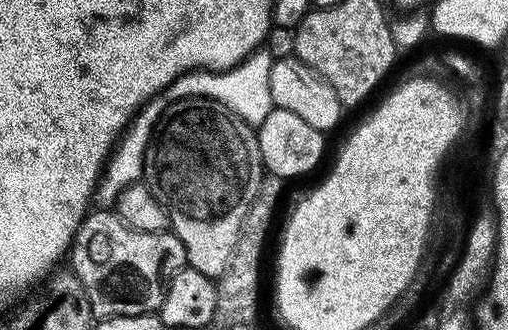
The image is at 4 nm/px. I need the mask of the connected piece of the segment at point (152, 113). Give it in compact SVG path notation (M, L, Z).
M258 49L252 55L248 55L243 62L237 67L231 68L229 71L189 71L185 75L179 76L171 85L167 85L164 91L160 91L157 96L150 99L137 115L133 122L129 124L127 130L122 134L114 152L109 156L109 161L105 165L104 172L99 180L99 199L101 195L102 204L116 204L117 194L123 189L127 189L132 183L142 182L145 174L145 154L147 153L147 145L153 136L153 130L157 128L157 122L161 120L161 114L165 112L169 104L179 101L180 99L210 99L211 101L219 101L223 105L227 105L227 109L231 109L235 113L239 113L239 117L243 117L243 121L247 121L253 128L260 127L262 121L267 117L267 113L271 113L274 109L273 94L271 93L271 69L273 68L274 56L268 55L265 49Z

